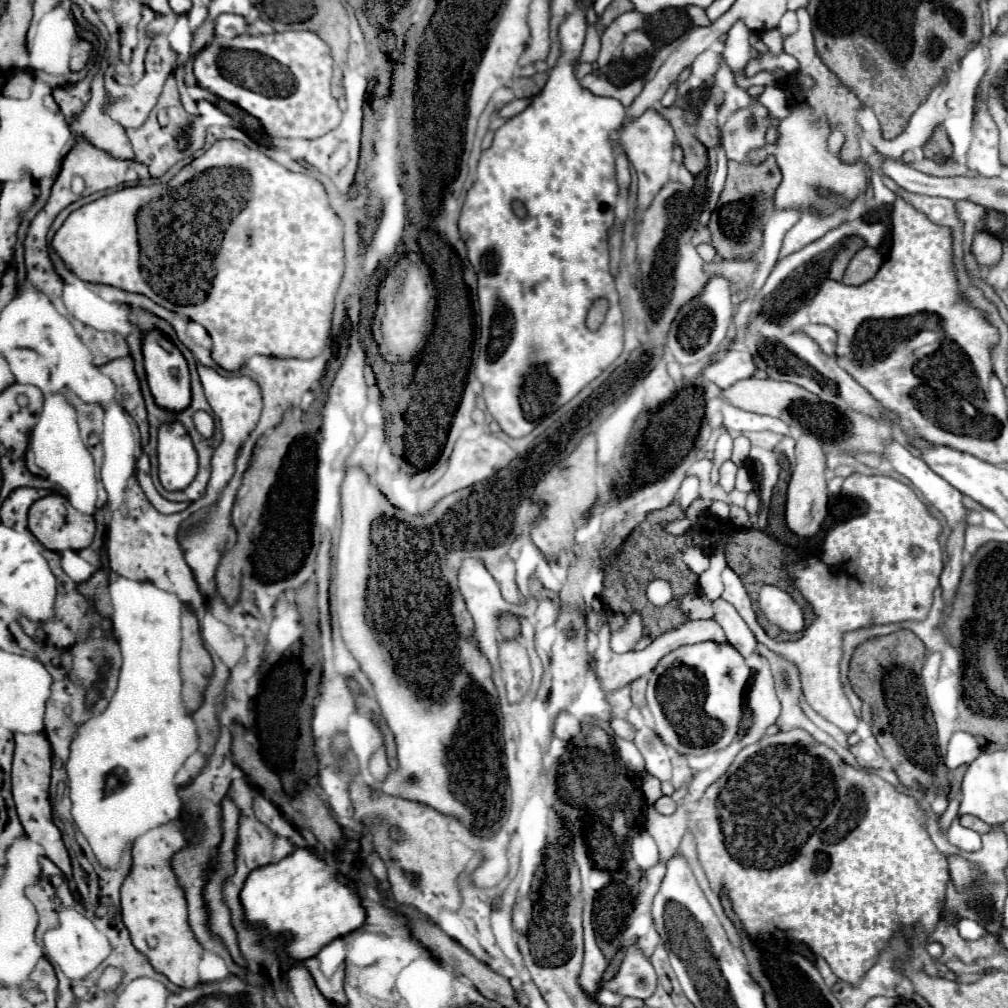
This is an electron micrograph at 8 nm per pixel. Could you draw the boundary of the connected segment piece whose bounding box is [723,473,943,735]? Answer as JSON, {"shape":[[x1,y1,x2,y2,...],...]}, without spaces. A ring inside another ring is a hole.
{"shape":[[855,473,855,487,859,487,861,493,859,505,865,505,863,513,833,525,823,539,819,557,789,563,789,575,815,609,815,621,797,641,771,639,755,617,743,581,733,569,723,569,723,599,739,611,759,643,799,667,807,703,847,735,857,729,859,719,839,681,841,635,871,625,925,619,943,571,943,551,937,541,941,523,929,515,911,487,891,477,867,477,859,473],[829,561,833,561,833,565,829,565]]}

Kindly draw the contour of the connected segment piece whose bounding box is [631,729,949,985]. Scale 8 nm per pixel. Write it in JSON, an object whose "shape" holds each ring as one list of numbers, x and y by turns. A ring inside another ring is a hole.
{"shape":[[791,729,791,731,779,731,777,735,771,737,763,737,761,741,747,745,739,751,739,755,735,757,735,761,731,763,731,767,725,771,725,775,721,775,705,793,701,799,701,807,699,811,693,815,689,815,689,809,683,809,683,805,677,807,677,811,673,815,661,815,655,811,655,807,647,809,647,817,645,817,645,829,647,833,657,841,659,845,659,863,655,867,651,867,645,873,645,887,641,889,641,895,637,897,637,905,631,917,637,917,641,911,647,911,659,885,661,885,661,877,665,873,665,865,671,859,671,855,675,853,675,849,679,847,683,833,693,833,695,843,697,843,697,861,701,865,701,869,707,875,707,881,711,885,711,889,719,895,721,889,727,891,727,897,731,899,731,909,737,915,737,919,741,921,745,933,753,939,763,939,769,941,773,939,777,944,786,946,792,942,805,943,809,945,809,949,817,955,821,955,831,971,847,981,847,983,857,983,869,969,871,965,877,961,879,951,887,945,887,941,891,939,893,931,899,925,915,925,915,933,917,933,917,943,925,943,929,933,933,931,933,927,937,925,937,921,941,919,941,911,943,911,943,901,945,901,945,887,947,887,947,879,949,879,949,865,947,859,935,849,931,837,925,831,925,813,917,807,917,801,909,795,899,793,891,783,887,783,885,779,873,775,873,773,865,773,861,769,855,769,851,765,847,765,833,749,819,745,809,733,801,731,801,729]]}

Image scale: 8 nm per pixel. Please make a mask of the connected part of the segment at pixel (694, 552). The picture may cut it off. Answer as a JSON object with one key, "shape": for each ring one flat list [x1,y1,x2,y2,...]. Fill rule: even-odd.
{"shape":[[683,547,681,553,683,553,685,565,687,565,693,573,701,575,703,571,707,571,707,553,705,553,703,549,697,549,697,547]]}

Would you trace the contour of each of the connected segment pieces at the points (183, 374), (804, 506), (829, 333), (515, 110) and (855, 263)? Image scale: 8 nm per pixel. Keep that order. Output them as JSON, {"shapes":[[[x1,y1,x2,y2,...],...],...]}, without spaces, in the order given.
{"shapes":[[[151,329,143,335,143,359,145,359,145,371,147,371,147,383,151,387,151,393,157,401,157,405,181,411,189,407,191,403,191,385,189,385,189,369,183,353,173,345,159,329]],[[803,435,797,441,797,467,789,481,787,491,787,527,797,537,815,537,827,515,827,489,825,489,825,453,821,441,813,435]],[[803,325,803,327,797,327,795,331,801,331,801,333,809,335,809,337,821,347,823,353,835,355,837,333,835,333,831,327,825,327,825,325]],[[515,99,515,101,511,101,511,103,507,103,501,111,499,111,499,115,501,117,515,117,515,115,519,115,521,111,525,111,525,107,531,103,531,99]],[[863,247,853,255,853,259,845,271,843,283,845,285,863,285,875,277,879,267,881,267,879,251,873,247]]]}

